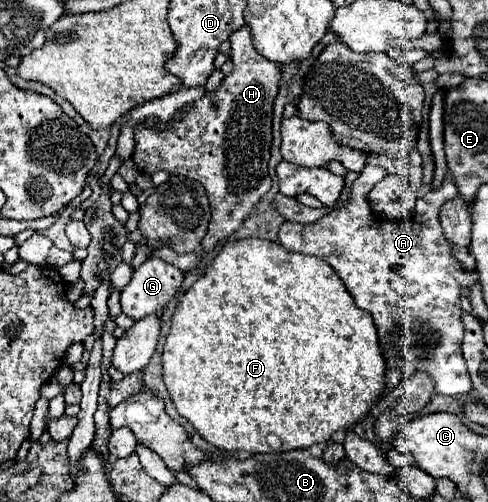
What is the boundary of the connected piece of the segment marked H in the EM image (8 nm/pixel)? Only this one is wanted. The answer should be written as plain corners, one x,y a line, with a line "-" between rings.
245,26
231,34
231,62
233,72
223,78
217,90
193,102
187,112
177,112
163,128
159,128
159,124
135,124
135,148
131,158
141,174
151,176
159,170
167,170
169,174
187,176
205,186
213,218
203,238
203,254
213,252
219,242
237,232
255,204
271,188
267,162
273,140
273,102
279,92
281,70
277,64
269,64
257,54

